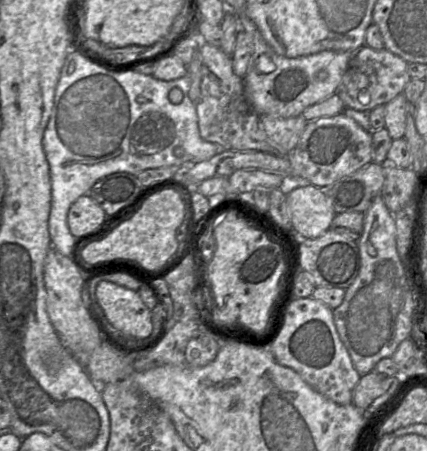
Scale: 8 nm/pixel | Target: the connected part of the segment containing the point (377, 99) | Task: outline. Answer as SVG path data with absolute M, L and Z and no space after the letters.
M364 45L351 55L336 94L345 108L371 111L376 106L386 105L401 94L410 80L407 63L403 59L387 49L375 50Z

